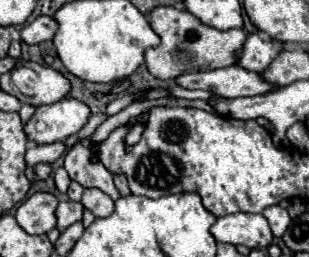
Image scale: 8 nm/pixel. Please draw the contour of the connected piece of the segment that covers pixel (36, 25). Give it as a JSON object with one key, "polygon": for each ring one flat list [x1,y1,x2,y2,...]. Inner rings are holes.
{"polygon":[[38,16,34,22,26,24,20,34,26,44,40,44,44,40,52,40,58,32,58,24,52,16]]}

